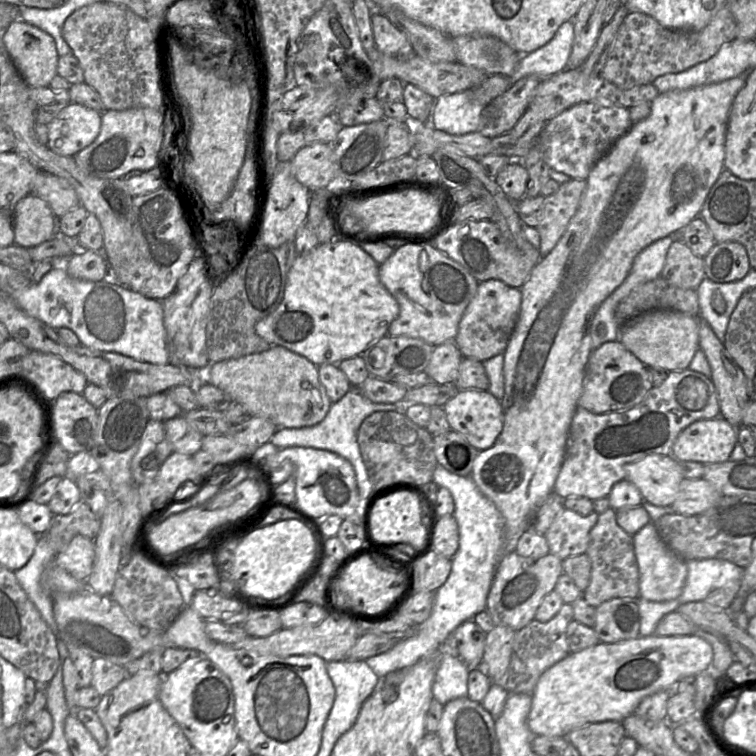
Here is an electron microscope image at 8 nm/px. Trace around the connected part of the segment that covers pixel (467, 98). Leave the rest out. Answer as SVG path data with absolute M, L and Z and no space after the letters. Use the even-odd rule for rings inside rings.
M473 88L443 94L434 100L431 125L451 135L480 131L483 106L473 95Z

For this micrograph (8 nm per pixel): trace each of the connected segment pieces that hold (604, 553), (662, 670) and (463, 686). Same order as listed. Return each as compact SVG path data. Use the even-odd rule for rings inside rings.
M609 507L600 513L589 536L590 541L586 554L591 561L591 576L590 583L583 592L585 601L596 608L612 598L636 599L640 597L639 571L633 538L617 524L616 510Z
M694 634L682 636L639 636L616 643L599 642L586 649L569 653L548 668L538 679L531 695L528 727L536 736L562 736L585 725L604 722L622 722L633 714L640 702L661 690L672 690L677 682L688 675L711 670L713 649L705 639Z
M442 654L432 685L433 698L445 705L468 696L468 667L456 654Z

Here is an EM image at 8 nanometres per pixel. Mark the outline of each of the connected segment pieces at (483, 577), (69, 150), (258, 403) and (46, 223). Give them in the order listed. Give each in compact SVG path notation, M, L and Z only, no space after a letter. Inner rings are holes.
M437 465L432 481L438 487L447 488L453 497L459 547L451 559L451 572L446 582L434 592L431 615L416 627L416 634L398 641L389 651L365 660L380 679L438 653L438 647L461 623L485 611L496 568L504 556L504 519L494 503L479 491L471 476L458 476Z
M69 102L47 124L47 147L60 156L74 157L96 139L101 129L101 121L101 112Z
M284 347L211 363L204 373L208 382L230 395L251 413L272 421L277 428L310 427L321 422L332 402L318 375L318 366Z
M30 193L12 208L14 244L31 248L54 237L55 215L48 203Z

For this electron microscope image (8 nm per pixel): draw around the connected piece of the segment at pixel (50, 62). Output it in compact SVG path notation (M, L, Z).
M17 19L4 35L7 52L30 87L49 87L57 75L59 54L55 40L40 28Z

